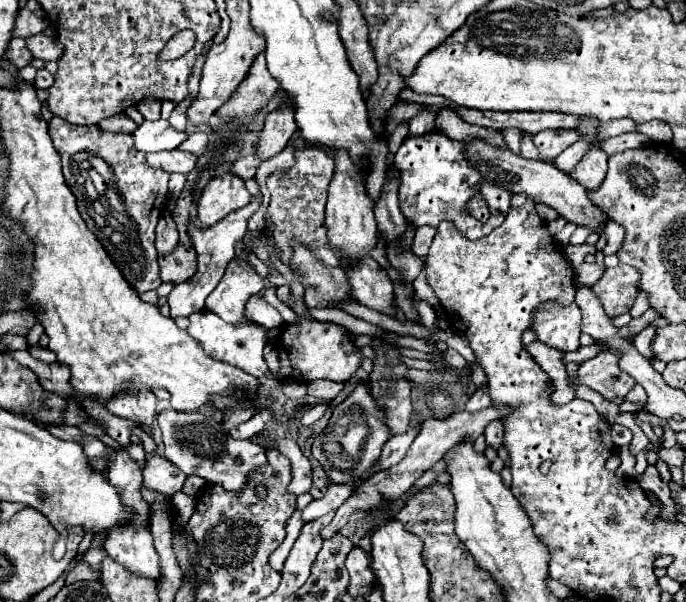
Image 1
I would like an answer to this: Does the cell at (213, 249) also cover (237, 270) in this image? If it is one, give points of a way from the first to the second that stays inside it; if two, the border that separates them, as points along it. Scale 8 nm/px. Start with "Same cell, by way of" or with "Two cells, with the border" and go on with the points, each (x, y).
Two cells, with the border (205, 308), (207, 297), (223, 278), (227, 265), (235, 258)

